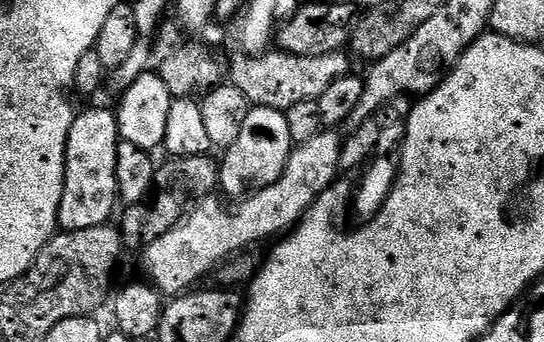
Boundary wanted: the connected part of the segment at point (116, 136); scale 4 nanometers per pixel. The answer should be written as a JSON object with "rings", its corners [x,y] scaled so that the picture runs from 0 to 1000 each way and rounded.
{"rings":[[[202,316],[143,325],[119,418],[119,532],[112,541],[112,588],[105,652],[121,678],[167,673],[206,646],[208,605],[217,605],[215,433],[222,424],[215,330]]]}

